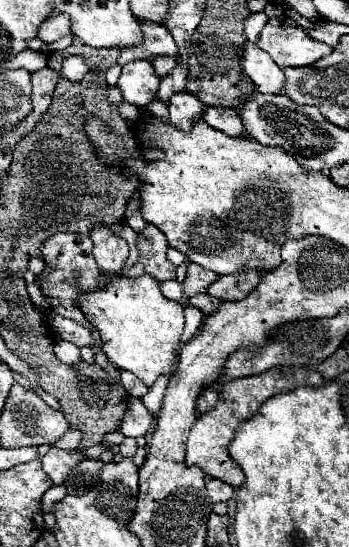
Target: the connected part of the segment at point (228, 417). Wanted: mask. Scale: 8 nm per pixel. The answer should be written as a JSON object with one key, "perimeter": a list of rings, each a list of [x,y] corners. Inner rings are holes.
{"perimeter":[[[278,366],[278,368],[270,368],[256,376],[246,376],[246,378],[236,378],[236,380],[224,382],[218,404],[210,412],[202,414],[190,430],[190,436],[186,442],[186,464],[188,466],[196,464],[212,478],[220,478],[220,480],[232,484],[234,488],[240,488],[244,484],[244,472],[240,470],[240,466],[236,466],[236,462],[232,462],[232,456],[228,452],[228,446],[234,440],[234,436],[240,428],[240,422],[250,420],[258,412],[258,408],[262,406],[264,400],[268,400],[280,392],[290,392],[300,386],[320,388],[320,386],[324,386],[324,378],[318,372],[308,370],[308,368]]]}

